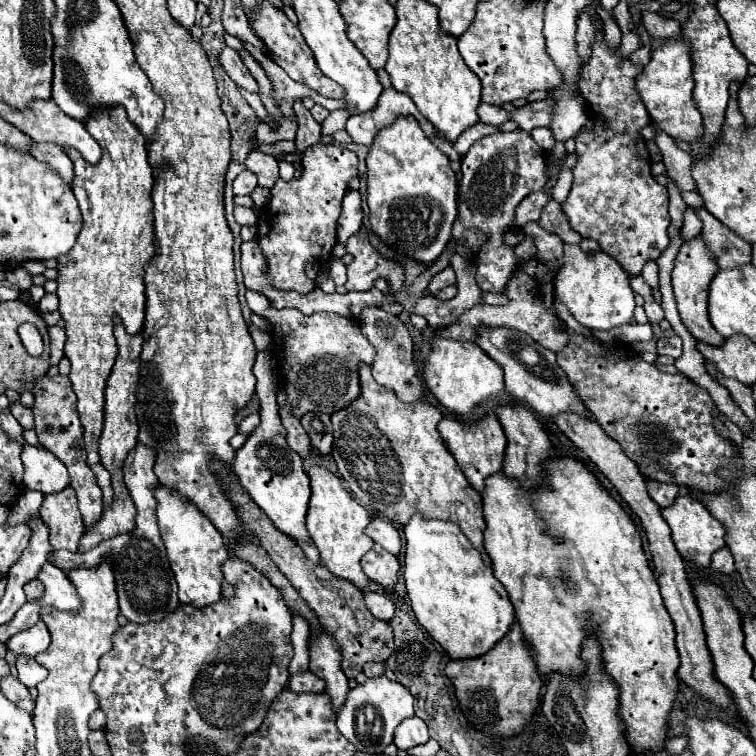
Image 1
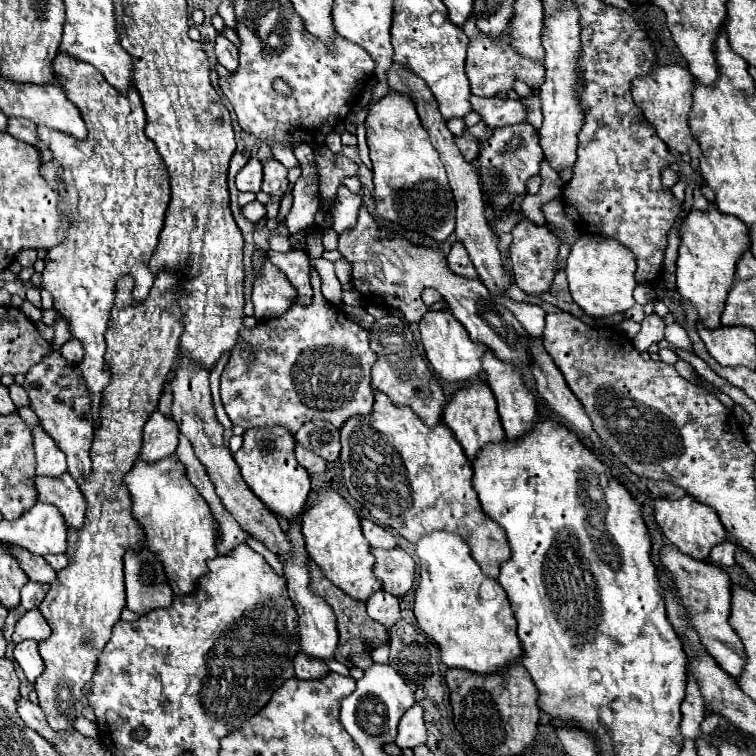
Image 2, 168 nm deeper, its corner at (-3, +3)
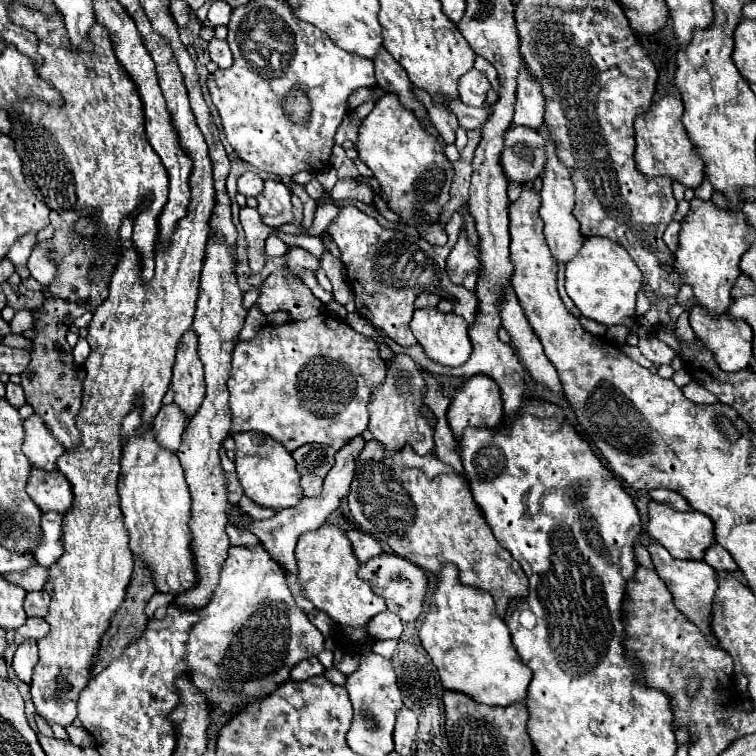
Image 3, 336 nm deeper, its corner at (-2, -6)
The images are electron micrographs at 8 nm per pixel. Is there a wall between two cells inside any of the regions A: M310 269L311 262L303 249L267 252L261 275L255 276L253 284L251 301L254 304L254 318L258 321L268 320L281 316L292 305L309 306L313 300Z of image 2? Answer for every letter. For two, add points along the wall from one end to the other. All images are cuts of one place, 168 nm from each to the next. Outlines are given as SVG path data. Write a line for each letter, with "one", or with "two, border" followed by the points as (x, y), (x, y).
A: two, border (267, 257), (295, 289), (295, 304)

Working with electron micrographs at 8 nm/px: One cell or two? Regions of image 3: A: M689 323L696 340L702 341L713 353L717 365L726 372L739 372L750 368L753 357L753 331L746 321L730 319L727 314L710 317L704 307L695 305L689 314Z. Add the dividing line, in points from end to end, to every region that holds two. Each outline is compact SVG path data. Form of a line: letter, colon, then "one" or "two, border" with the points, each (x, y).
A: one

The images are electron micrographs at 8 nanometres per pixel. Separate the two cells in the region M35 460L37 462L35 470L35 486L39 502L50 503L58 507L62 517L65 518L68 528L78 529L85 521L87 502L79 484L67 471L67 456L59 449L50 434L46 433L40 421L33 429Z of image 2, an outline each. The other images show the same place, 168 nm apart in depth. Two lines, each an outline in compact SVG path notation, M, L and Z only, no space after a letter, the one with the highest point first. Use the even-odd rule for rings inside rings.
M40 421L33 429L35 460L37 462L35 475L61 476L67 471L67 456L59 449L50 434L46 433Z
M68 471L57 477L35 475L35 486L38 501L58 507L68 528L82 527L87 502Z

